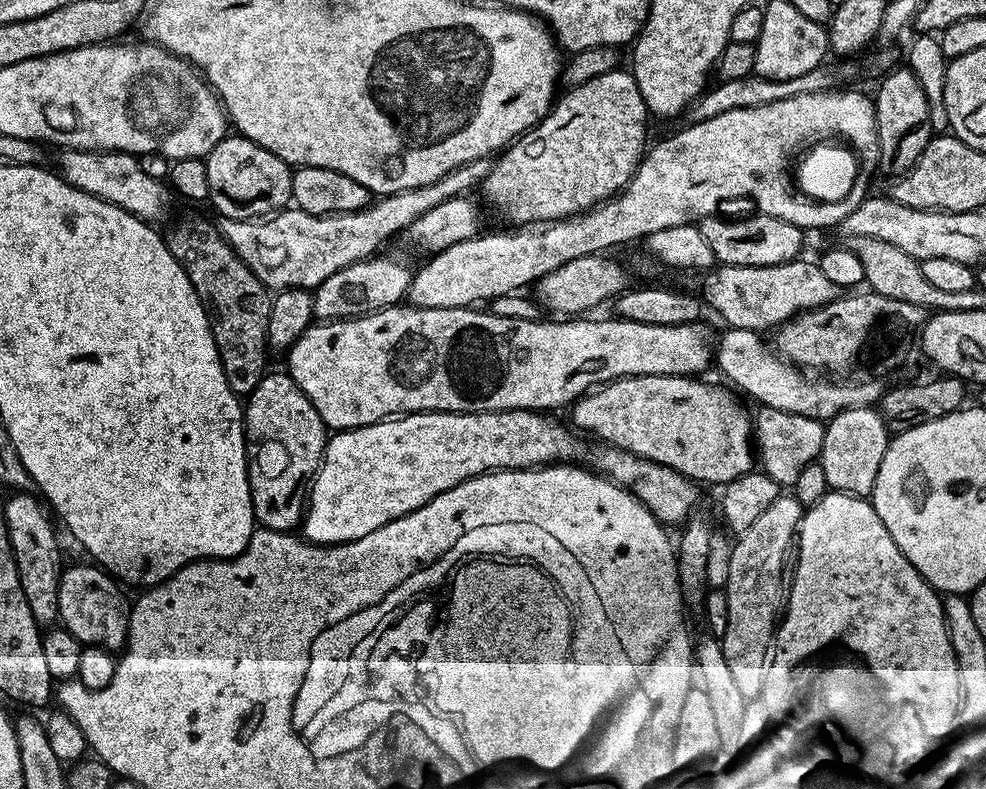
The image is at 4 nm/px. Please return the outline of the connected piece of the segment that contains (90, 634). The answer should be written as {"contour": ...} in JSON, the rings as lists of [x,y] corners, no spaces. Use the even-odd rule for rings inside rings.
{"contour":[[[76,564],[73,568],[65,567],[61,571],[58,586],[59,623],[70,634],[74,634],[81,645],[123,649],[128,638],[130,600],[120,593],[121,585],[103,568],[88,564]]]}

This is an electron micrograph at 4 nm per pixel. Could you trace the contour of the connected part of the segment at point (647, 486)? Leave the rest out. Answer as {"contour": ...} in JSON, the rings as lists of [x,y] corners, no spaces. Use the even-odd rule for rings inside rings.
{"contour":[[[510,408],[507,412],[414,412],[379,420],[377,424],[368,424],[365,428],[337,431],[327,437],[320,469],[311,477],[310,487],[306,492],[306,507],[302,517],[303,539],[310,544],[354,542],[358,538],[366,538],[366,534],[374,534],[378,526],[386,526],[426,506],[426,502],[430,502],[438,494],[475,476],[483,476],[493,470],[551,466],[557,462],[583,466],[608,477],[642,501],[654,514],[654,518],[665,526],[680,526],[687,521],[695,509],[692,507],[696,504],[697,488],[687,476],[653,460],[630,454],[617,448],[615,444],[589,442],[567,423],[564,425],[552,416],[555,415],[526,408]]]}

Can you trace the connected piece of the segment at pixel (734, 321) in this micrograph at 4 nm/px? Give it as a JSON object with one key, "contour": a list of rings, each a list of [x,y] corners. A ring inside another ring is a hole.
{"contour":[[[805,258],[787,260],[774,266],[734,266],[720,264],[705,271],[702,300],[721,316],[729,328],[754,330],[763,333],[764,328],[775,330],[793,316],[812,308],[834,302],[842,290],[822,274],[819,263],[812,264]]]}

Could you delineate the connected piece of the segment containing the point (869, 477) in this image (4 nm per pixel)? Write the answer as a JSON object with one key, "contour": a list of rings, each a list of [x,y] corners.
{"contour":[[[875,407],[847,408],[824,426],[824,441],[818,463],[826,476],[829,489],[851,496],[871,497],[878,478],[878,466],[886,458],[890,428]]]}

